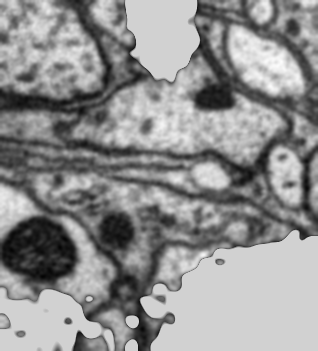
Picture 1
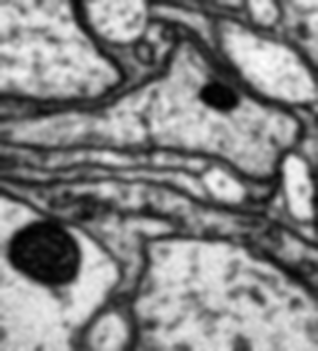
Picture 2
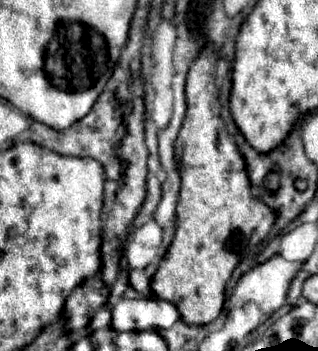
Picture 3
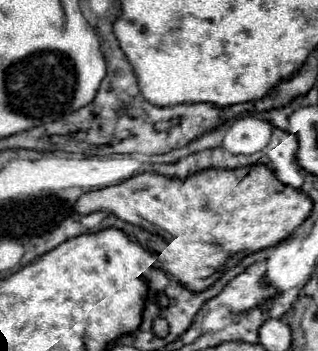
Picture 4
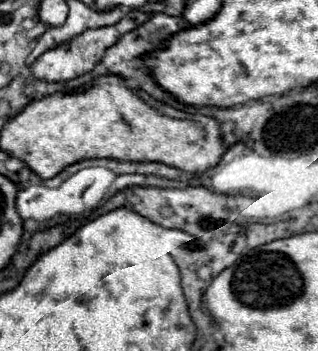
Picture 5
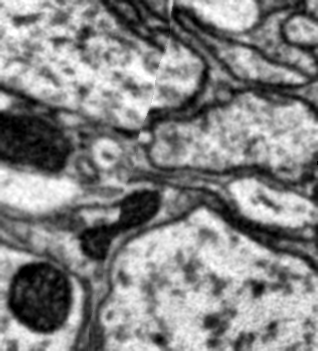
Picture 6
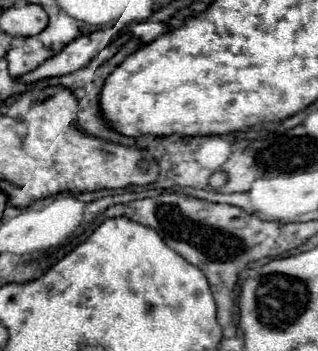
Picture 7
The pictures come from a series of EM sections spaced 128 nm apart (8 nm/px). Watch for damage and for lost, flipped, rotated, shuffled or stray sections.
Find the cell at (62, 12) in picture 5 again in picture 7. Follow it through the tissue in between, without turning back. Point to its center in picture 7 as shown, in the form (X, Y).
(30, 20)

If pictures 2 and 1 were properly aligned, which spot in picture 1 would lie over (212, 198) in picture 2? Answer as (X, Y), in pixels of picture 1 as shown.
(207, 196)

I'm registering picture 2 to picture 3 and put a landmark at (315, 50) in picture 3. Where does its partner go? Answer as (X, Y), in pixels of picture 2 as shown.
(26, 15)

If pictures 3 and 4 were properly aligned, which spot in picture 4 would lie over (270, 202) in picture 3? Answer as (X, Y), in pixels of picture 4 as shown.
(176, 299)

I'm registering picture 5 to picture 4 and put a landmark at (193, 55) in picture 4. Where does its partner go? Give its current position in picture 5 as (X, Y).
(117, 291)

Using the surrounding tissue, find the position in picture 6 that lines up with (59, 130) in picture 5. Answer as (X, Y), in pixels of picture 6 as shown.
(267, 133)

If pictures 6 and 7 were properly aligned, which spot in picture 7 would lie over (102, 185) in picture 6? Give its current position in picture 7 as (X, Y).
(206, 184)

